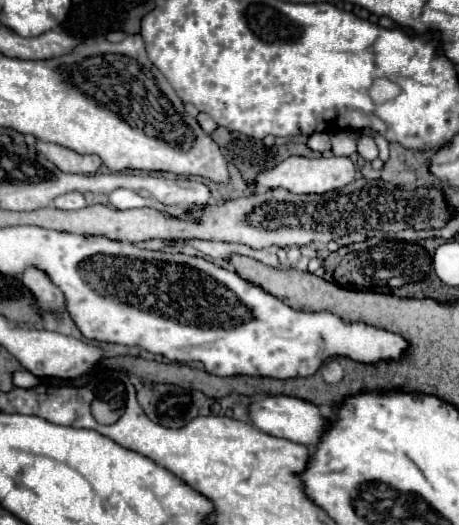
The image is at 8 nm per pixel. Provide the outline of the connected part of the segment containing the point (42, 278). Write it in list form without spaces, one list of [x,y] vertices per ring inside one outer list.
[[[29,265],[23,271],[23,285],[35,295],[39,309],[51,309],[51,311],[63,311],[65,297],[61,289],[49,279],[49,275],[33,265]]]

